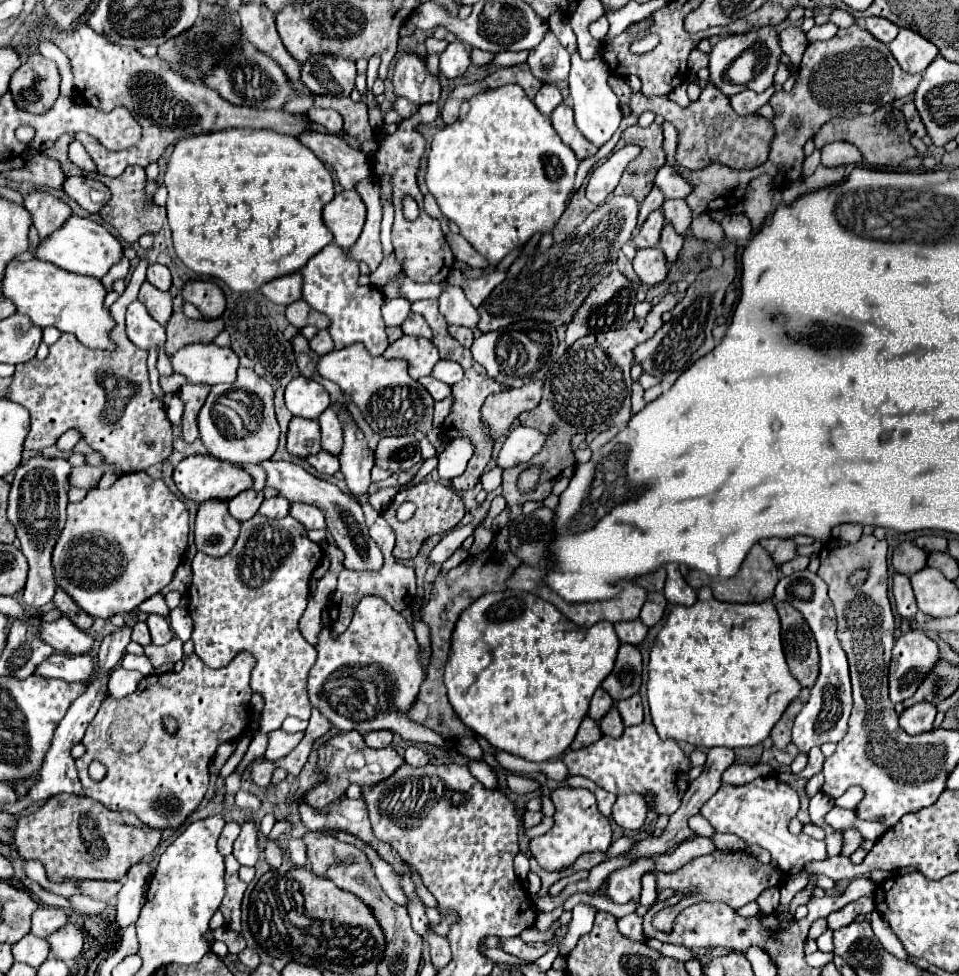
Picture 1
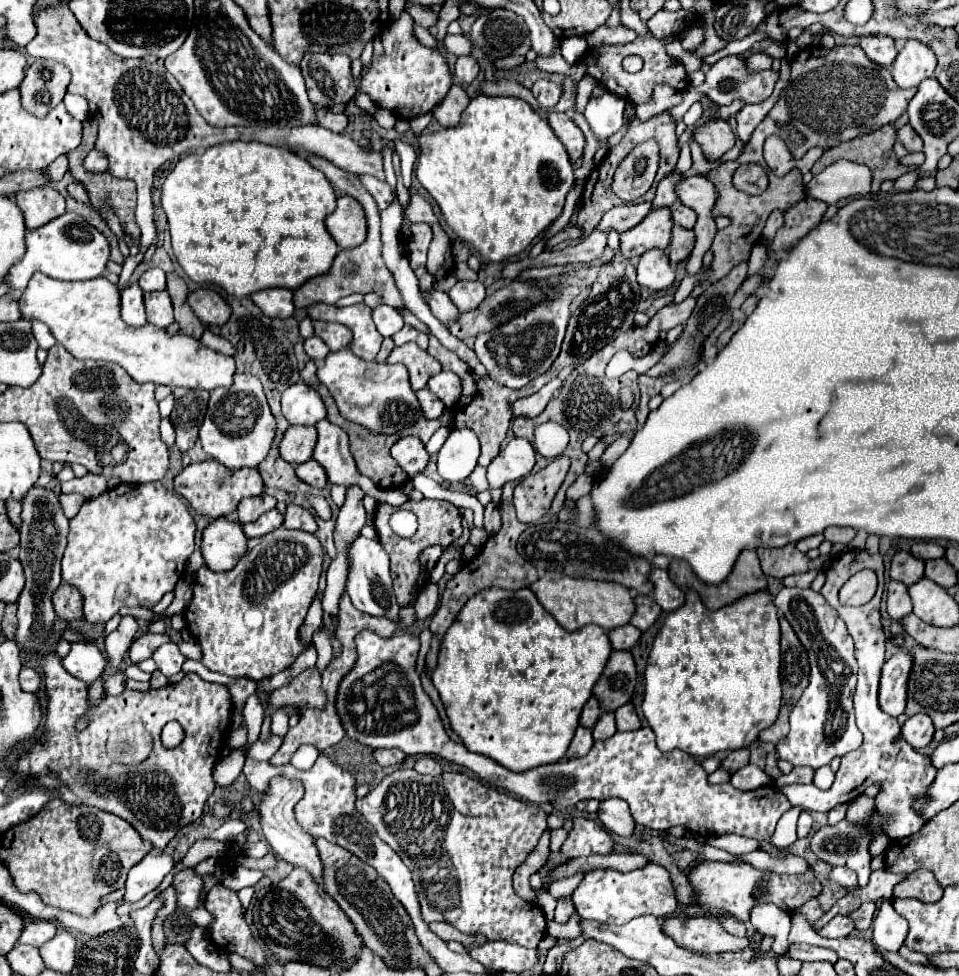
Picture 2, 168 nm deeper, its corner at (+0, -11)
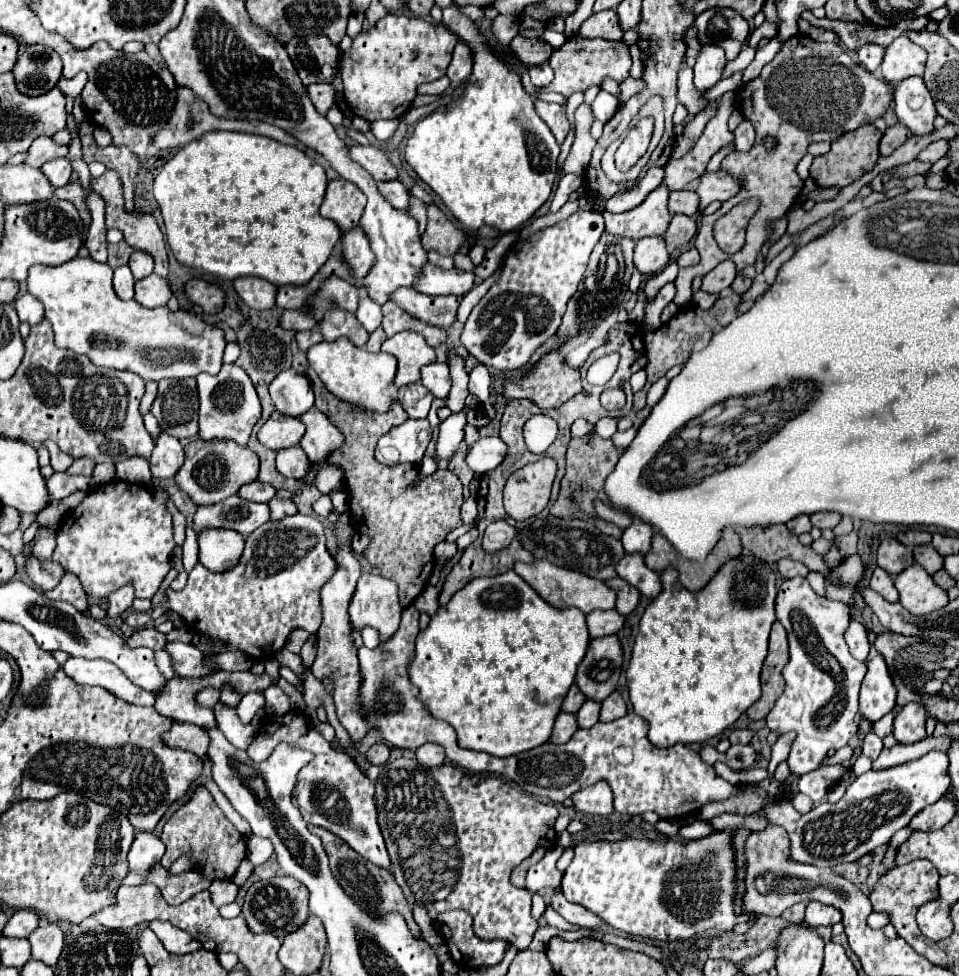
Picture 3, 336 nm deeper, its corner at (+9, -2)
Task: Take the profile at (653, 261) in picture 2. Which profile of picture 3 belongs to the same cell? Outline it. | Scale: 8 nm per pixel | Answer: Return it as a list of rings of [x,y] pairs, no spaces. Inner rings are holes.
[[[644,237],[634,247],[634,267],[642,275],[654,275],[668,265],[668,251],[662,237]]]

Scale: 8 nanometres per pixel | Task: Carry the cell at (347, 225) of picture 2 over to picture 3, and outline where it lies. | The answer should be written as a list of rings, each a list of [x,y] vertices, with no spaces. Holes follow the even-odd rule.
[[[338,177],[328,183],[320,213],[322,217],[332,219],[342,233],[348,233],[358,227],[364,205],[366,205],[364,193],[356,189],[352,183]]]

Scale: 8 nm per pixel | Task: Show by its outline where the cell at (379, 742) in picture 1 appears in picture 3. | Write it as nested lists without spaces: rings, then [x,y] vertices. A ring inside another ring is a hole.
[[[376,743],[376,745],[372,745],[372,747],[368,749],[366,759],[368,759],[372,765],[384,765],[384,763],[388,761],[388,755],[390,755],[388,745],[384,745],[384,743]]]

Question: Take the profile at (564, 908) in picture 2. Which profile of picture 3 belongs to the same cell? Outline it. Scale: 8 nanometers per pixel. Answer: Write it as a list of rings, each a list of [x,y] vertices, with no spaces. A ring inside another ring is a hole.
[[[548,905],[548,907],[546,907],[546,911],[544,911],[544,921],[546,921],[550,927],[562,929],[562,931],[574,929],[574,927],[572,927],[572,923],[568,923],[568,921],[558,913],[558,911],[554,911],[554,907],[552,907],[552,905]]]

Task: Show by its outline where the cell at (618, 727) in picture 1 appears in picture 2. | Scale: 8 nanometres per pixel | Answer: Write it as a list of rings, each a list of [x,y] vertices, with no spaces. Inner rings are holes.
[[[603,712],[601,718],[597,720],[597,724],[593,726],[593,738],[595,740],[607,740],[613,736],[613,732],[617,732],[615,716],[613,716],[613,712]]]

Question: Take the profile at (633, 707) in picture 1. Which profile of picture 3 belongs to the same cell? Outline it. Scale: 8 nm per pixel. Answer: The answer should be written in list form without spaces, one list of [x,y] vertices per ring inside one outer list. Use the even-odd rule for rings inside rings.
[[[614,691],[610,697],[602,701],[602,711],[600,711],[600,721],[616,721],[626,715],[626,703],[618,691]]]

